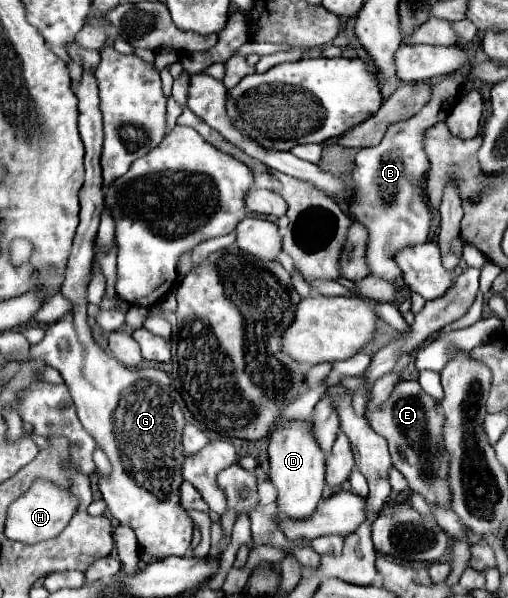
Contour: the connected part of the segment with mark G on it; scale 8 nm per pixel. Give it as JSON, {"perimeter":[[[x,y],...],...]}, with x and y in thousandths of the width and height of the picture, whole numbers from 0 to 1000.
{"perimeter":[[[163,117],[148,154],[156,167],[156,224],[167,241],[167,308],[156,321],[159,375],[152,381],[128,472],[120,492],[144,515],[93,548],[89,565],[61,579],[57,599],[81,599],[124,629],[152,682],[163,716],[191,736],[219,773],[219,793],[195,796],[195,819],[211,853],[234,876],[250,876],[270,893],[274,913],[297,933],[364,930],[376,916],[380,870],[352,843],[352,813],[360,806],[360,746],[356,726],[364,696],[348,676],[348,656],[325,622],[305,615],[254,619],[226,599],[207,592],[183,569],[171,538],[171,475],[183,441],[183,405],[199,371],[203,341],[203,294],[199,294],[199,247],[203,207],[195,184],[191,134],[179,117]]]}

